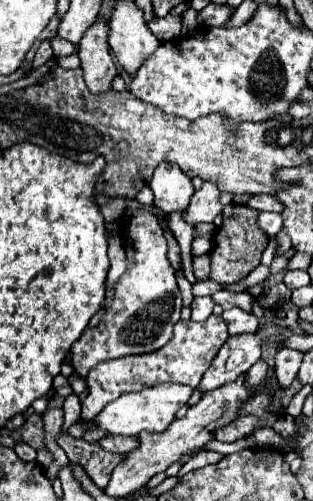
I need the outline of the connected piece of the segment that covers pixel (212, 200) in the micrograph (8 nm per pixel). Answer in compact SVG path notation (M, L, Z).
M203 182L203 186L193 194L189 208L185 210L185 220L189 224L213 222L213 218L219 216L223 210L219 198L221 198L219 188L213 182Z

